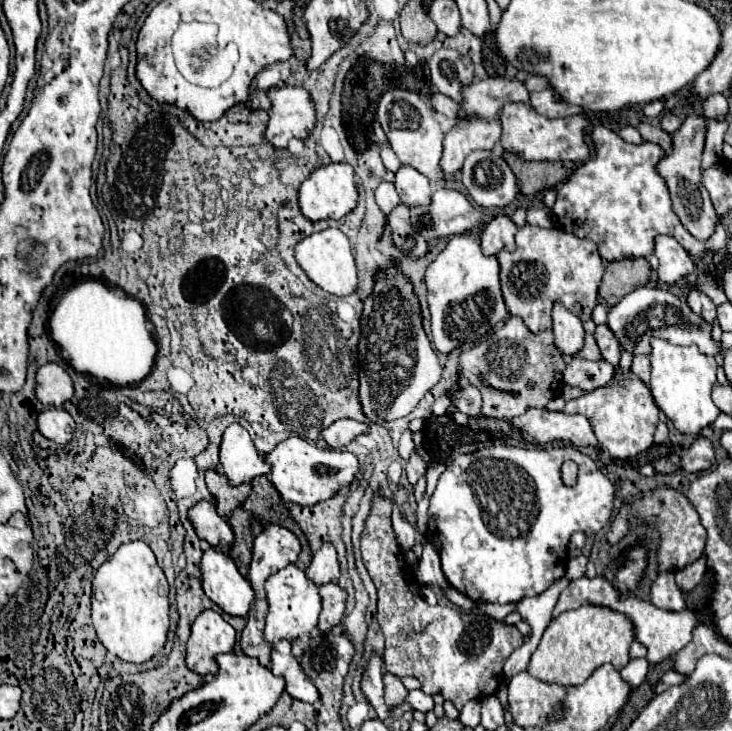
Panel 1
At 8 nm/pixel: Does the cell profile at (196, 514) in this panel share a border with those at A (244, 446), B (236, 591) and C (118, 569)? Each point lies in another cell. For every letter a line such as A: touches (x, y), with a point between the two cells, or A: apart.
A: apart
B: touches (218, 550)
C: apart

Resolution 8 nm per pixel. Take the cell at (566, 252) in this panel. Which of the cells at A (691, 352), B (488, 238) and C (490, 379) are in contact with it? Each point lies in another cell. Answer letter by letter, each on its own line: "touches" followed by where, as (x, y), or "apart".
A: apart
B: touches (514, 245)
C: touches (527, 326)

